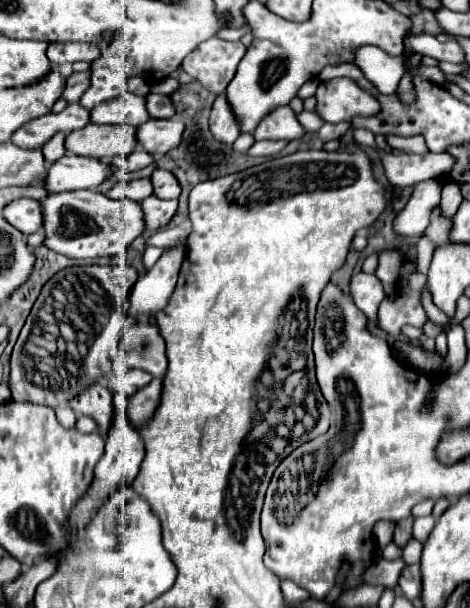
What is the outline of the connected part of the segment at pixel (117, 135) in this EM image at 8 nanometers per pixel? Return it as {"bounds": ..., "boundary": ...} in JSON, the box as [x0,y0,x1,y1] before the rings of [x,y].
{"bounds":[66,125,138,159],"boundary":[[[94,125],[66,135],[66,149],[76,155],[96,155],[96,159],[126,157],[138,147],[132,125]]]}

